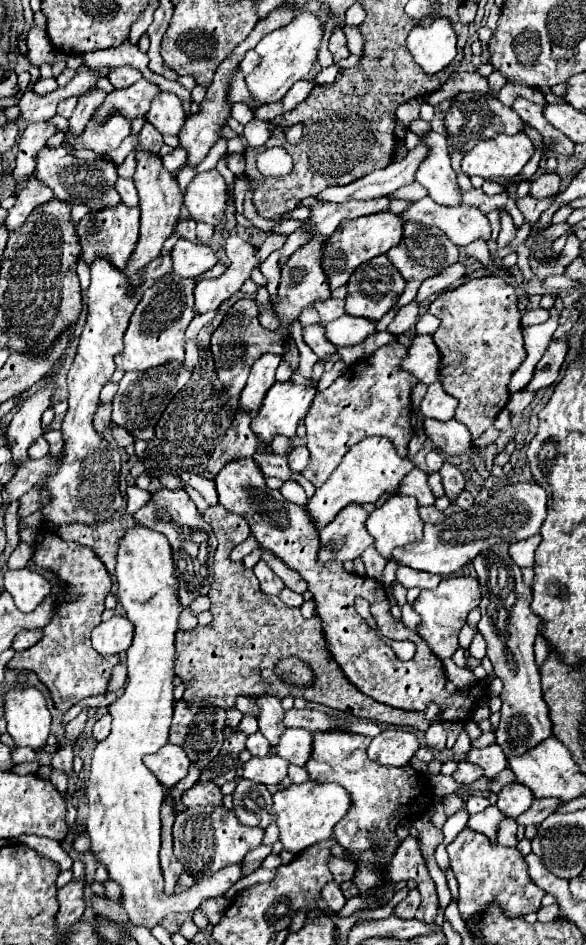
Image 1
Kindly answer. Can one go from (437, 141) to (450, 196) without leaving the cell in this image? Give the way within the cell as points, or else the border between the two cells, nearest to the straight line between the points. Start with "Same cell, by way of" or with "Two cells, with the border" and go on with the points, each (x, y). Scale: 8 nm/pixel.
Same cell, by way of (438, 173)

